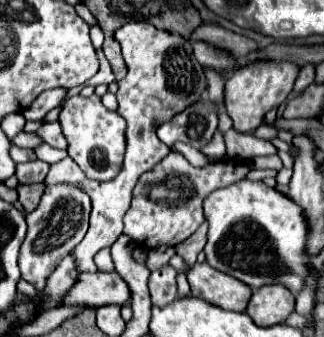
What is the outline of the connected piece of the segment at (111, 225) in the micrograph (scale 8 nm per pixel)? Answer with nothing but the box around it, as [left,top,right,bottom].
[46,21,206,275]

